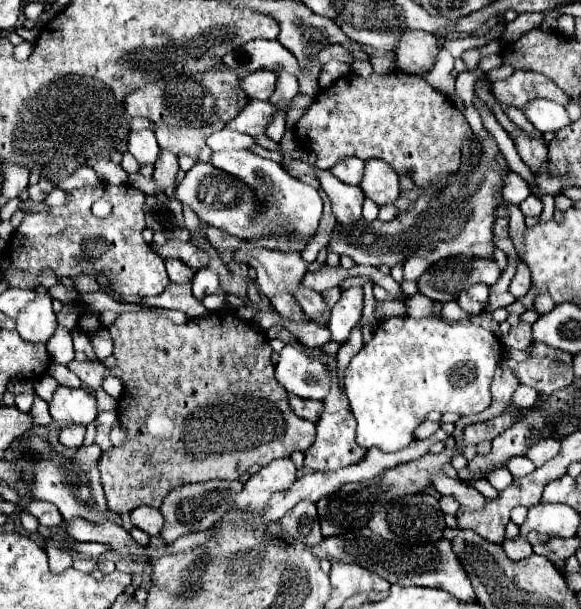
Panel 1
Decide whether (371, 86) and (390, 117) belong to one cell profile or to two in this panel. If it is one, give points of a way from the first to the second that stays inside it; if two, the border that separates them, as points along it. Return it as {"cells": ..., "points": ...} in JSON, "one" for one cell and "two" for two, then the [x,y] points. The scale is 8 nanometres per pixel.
{"cells":"one","points":[[382,113]]}

